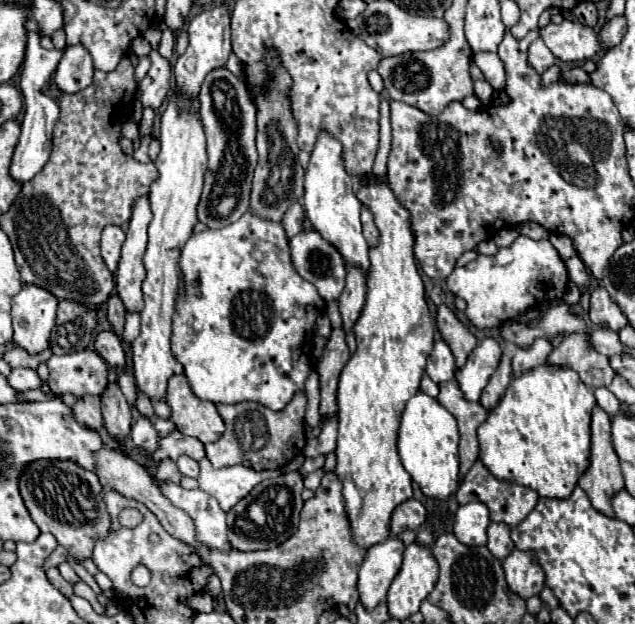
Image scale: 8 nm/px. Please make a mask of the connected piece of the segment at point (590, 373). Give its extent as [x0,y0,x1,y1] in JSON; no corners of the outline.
[547,333,615,389]

